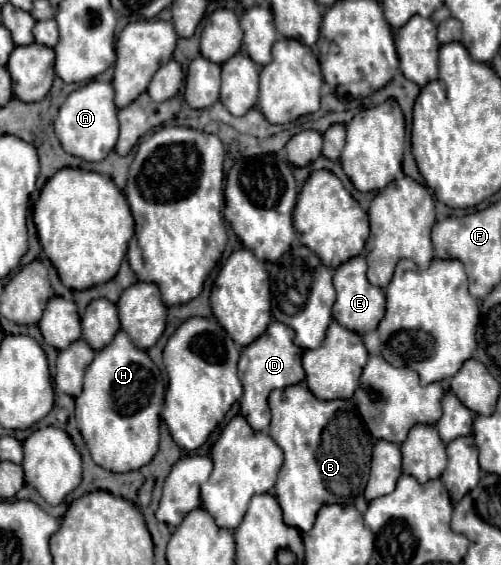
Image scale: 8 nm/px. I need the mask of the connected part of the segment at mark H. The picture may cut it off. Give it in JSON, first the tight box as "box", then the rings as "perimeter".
{"box":[75,331,165,473],"perimeter":[[[119,331],[115,339],[107,347],[103,347],[103,351],[95,353],[91,367],[87,367],[83,393],[75,399],[77,427],[91,451],[93,461],[101,465],[103,469],[109,469],[115,473],[133,471],[147,465],[159,449],[159,423],[161,423],[159,413],[163,407],[163,395],[165,395],[165,385],[157,365],[149,359],[147,351],[139,351],[131,343],[125,331]]]}

